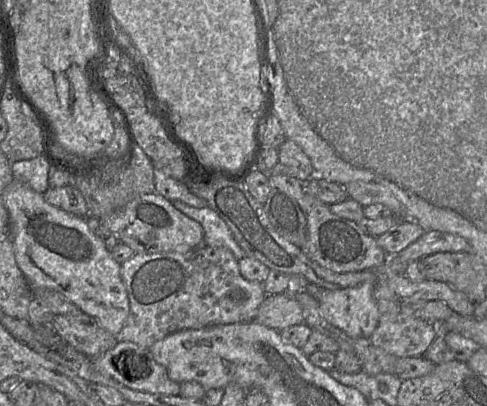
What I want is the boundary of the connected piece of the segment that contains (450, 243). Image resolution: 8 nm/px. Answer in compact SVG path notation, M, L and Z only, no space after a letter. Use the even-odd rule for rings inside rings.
M425 231L415 242L398 253L400 259L409 263L439 252L466 252L469 244L455 234L440 231Z

